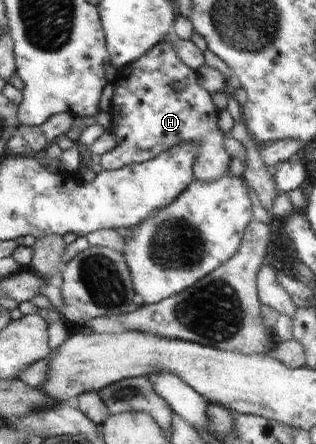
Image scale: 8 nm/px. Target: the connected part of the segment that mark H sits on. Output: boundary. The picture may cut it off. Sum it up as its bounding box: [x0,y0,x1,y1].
[100,41,232,182]

